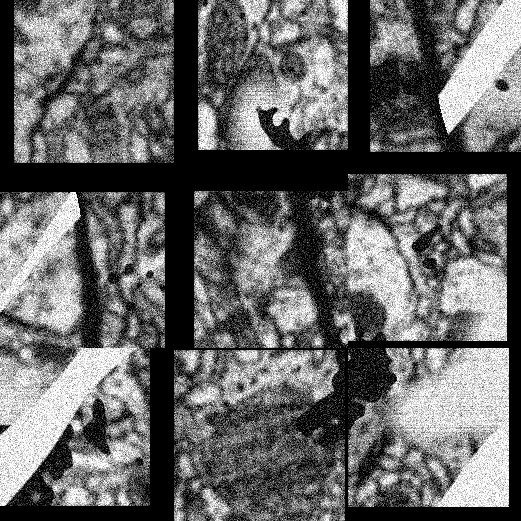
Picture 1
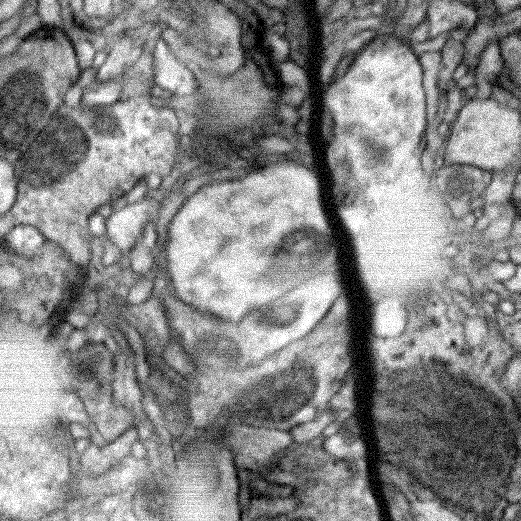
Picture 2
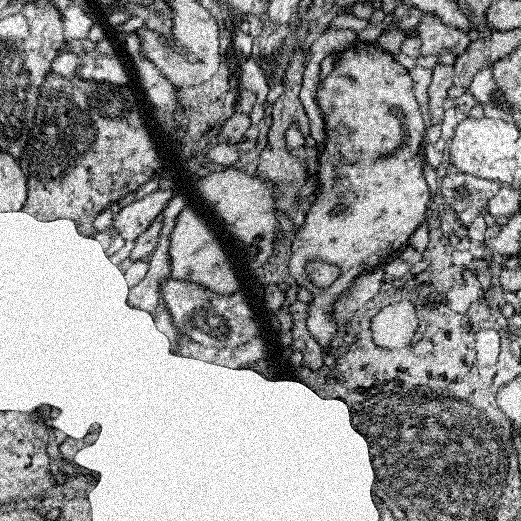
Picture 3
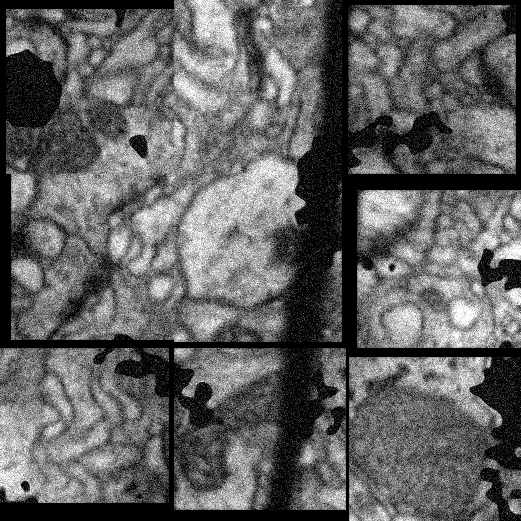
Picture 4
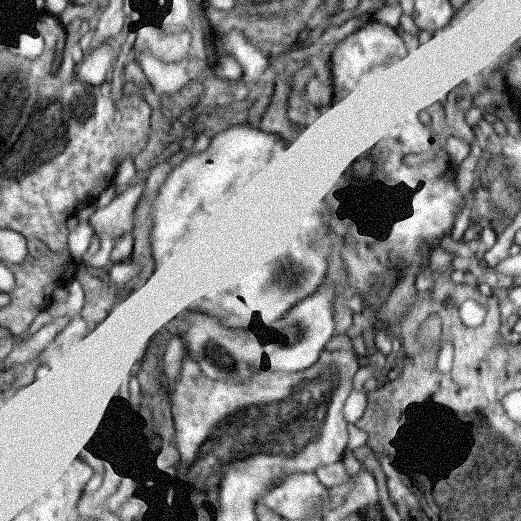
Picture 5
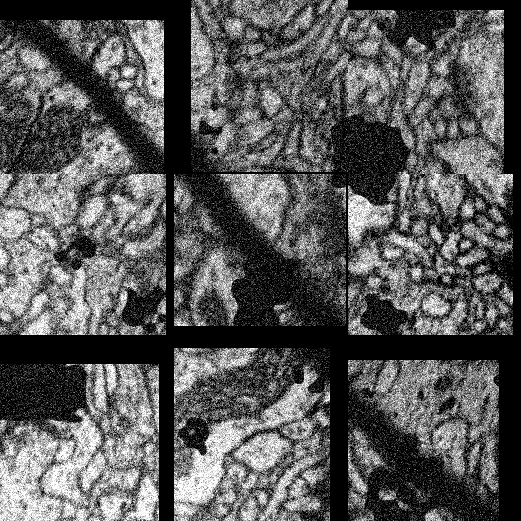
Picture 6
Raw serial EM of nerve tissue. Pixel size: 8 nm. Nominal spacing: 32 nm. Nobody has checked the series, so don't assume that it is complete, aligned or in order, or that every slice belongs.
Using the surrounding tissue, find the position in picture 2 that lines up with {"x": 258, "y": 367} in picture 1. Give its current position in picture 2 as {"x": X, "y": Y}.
{"x": 403, "y": 340}

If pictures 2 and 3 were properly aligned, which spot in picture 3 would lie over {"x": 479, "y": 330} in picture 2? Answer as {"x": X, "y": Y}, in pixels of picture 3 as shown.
{"x": 490, "y": 345}

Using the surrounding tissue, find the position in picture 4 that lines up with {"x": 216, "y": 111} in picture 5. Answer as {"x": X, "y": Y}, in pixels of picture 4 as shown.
{"x": 251, "y": 137}

